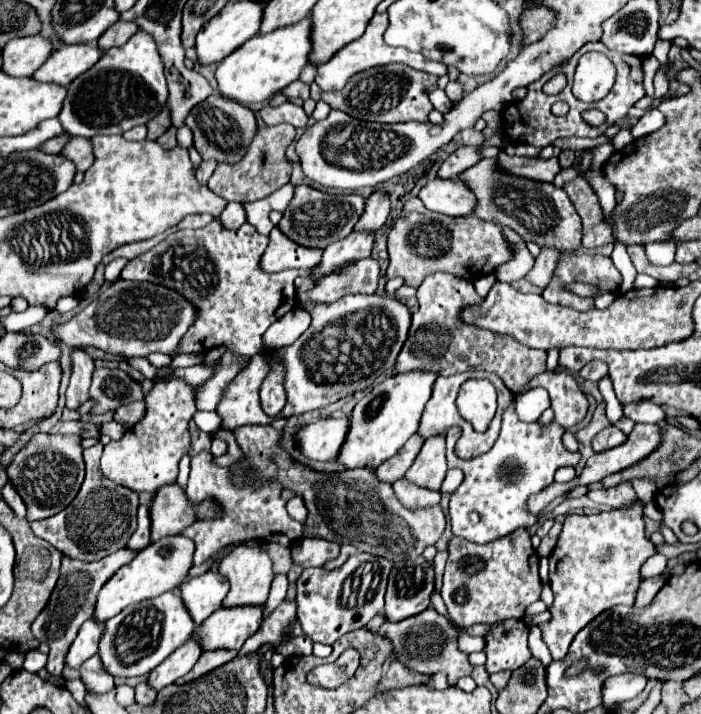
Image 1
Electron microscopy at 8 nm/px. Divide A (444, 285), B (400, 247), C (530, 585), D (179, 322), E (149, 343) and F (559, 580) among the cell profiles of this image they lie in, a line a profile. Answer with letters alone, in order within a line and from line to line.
A
B
C
D E
F

